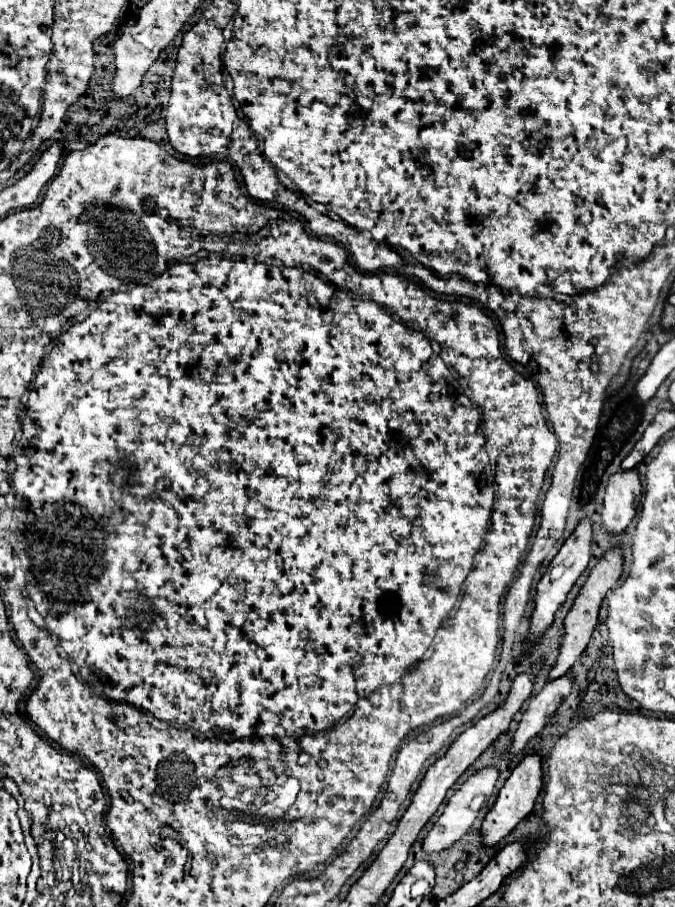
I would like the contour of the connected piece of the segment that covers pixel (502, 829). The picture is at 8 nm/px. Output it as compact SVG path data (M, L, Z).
M538 753L534 755L526 755L514 769L512 769L512 775L506 779L504 787L500 789L498 793L498 799L494 803L494 807L490 809L490 813L486 815L484 823L482 823L482 841L484 845L492 847L496 845L502 837L506 837L524 817L528 817L534 809L534 801L536 797L540 795L542 791L542 779L544 779L544 773L542 773L542 757Z

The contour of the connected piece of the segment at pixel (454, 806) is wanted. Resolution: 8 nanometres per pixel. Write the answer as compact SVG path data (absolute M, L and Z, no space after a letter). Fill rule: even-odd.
M484 767L480 771L476 771L474 775L470 775L462 787L450 797L450 801L446 803L446 809L442 811L442 815L438 817L438 821L434 823L434 827L428 831L428 835L424 837L424 851L428 853L436 853L436 851L442 851L442 849L448 849L450 845L454 845L462 835L468 833L468 829L472 827L474 819L478 817L480 809L486 805L486 801L490 799L492 795L492 789L498 781L498 775L500 771L496 767Z

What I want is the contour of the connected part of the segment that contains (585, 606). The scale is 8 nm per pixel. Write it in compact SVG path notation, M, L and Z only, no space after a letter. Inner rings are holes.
M616 547L616 549L608 549L602 559L592 567L586 583L582 585L580 593L576 595L574 599L574 605L570 607L566 619L564 619L564 627L566 627L566 635L562 639L562 647L560 647L560 655L558 655L558 661L554 665L554 669L550 671L550 679L556 679L556 677L562 677L572 665L574 661L580 657L580 653L586 649L588 641L590 641L590 635L598 623L598 611L600 611L600 603L604 599L604 595L618 583L620 575L622 575L622 549Z

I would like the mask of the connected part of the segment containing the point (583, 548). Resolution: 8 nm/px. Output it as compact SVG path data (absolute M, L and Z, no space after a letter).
M582 519L574 533L564 541L562 549L558 551L558 555L552 559L548 571L542 575L538 587L536 587L536 609L532 615L532 639L538 639L544 629L552 623L554 613L558 611L558 607L564 603L568 591L572 589L572 585L576 583L576 579L580 577L580 573L586 569L588 561L590 561L590 547L592 547L592 521L590 519Z

